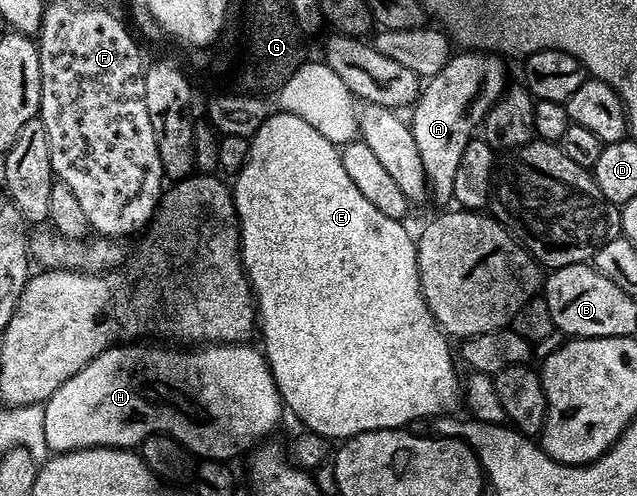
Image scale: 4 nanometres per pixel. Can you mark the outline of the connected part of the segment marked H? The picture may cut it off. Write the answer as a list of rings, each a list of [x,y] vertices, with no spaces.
[[[127,342],[116,344],[92,358],[84,370],[76,370],[64,386],[55,390],[44,402],[44,442],[51,453],[75,452],[78,448],[128,448],[137,449],[150,436],[170,436],[181,442],[184,447],[198,458],[214,458],[218,452],[246,452],[249,453],[255,446],[261,445],[267,439],[269,432],[278,428],[278,423],[284,416],[282,396],[278,393],[276,382],[272,378],[270,363],[265,355],[253,348],[253,343],[241,344],[208,344],[205,346],[170,346],[174,348],[149,348],[146,342]]]

